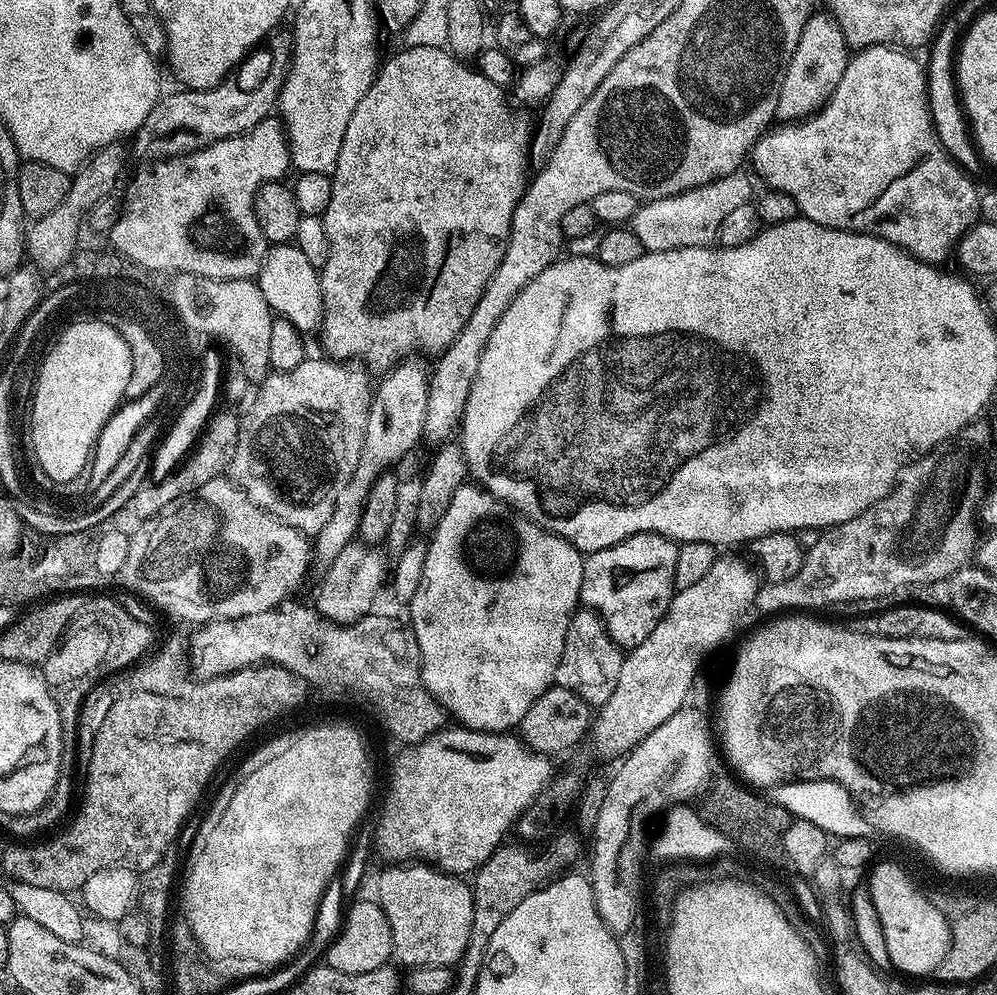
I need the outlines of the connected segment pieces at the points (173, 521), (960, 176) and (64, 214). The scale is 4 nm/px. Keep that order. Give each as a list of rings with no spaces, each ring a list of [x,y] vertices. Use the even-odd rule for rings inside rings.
[[[228,478],[206,482],[206,486],[198,486],[196,493],[170,502],[170,506],[166,506],[166,510],[162,510],[157,516],[147,520],[145,524],[139,525],[131,533],[131,538],[130,550],[126,554],[126,562],[122,566],[119,579],[121,581],[124,580],[125,586],[130,591],[137,592],[140,596],[145,596],[154,607],[161,608],[166,615],[173,616],[176,620],[189,620],[192,626],[209,624],[212,620],[233,620],[234,618],[242,618],[246,614],[262,614],[281,607],[287,601],[284,599],[295,590],[300,579],[307,572],[308,560],[310,564],[314,556],[314,548],[310,543],[309,537],[305,536],[303,532],[286,526],[278,518],[270,515],[269,512],[264,512],[240,487],[232,483],[231,479]]]
[[[875,44],[873,48],[859,49],[849,59],[846,74],[842,74],[842,82],[838,82],[834,94],[826,101],[824,107],[806,120],[793,123],[791,126],[776,126],[780,128],[773,127],[765,132],[752,148],[750,160],[751,163],[756,163],[755,175],[757,177],[760,175],[768,183],[769,189],[786,191],[798,202],[800,216],[803,219],[847,232],[869,232],[871,236],[889,240],[891,244],[904,248],[917,260],[940,266],[947,256],[953,255],[958,241],[968,232],[968,229],[977,223],[980,192],[972,185],[971,178],[948,157],[948,152],[944,149],[945,141],[936,133],[936,128],[932,124],[932,111],[928,109],[928,81],[925,69],[912,56],[915,55],[886,44]]]
[[[117,142],[98,149],[71,177],[72,185],[70,190],[66,190],[66,198],[62,198],[62,203],[50,210],[50,214],[32,220],[27,225],[26,256],[29,261],[32,259],[37,264],[35,267],[41,273],[58,271],[75,254],[80,231],[85,231],[91,208],[97,206],[102,198],[117,191],[116,179],[124,172],[124,146],[123,143]]]

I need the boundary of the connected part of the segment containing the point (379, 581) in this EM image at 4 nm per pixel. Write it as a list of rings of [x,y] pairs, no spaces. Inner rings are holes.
[[[359,542],[348,544],[346,550],[342,550],[342,554],[338,554],[338,558],[334,558],[334,562],[330,562],[330,566],[323,569],[324,581],[321,582],[320,593],[314,601],[316,611],[332,623],[340,625],[353,624],[355,620],[361,620],[363,616],[369,615],[375,609],[372,607],[376,604],[376,595],[384,584],[384,564],[386,565],[385,557],[375,547]]]

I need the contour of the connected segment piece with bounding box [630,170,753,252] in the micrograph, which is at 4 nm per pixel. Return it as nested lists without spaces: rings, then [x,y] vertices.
[[[741,170],[731,172],[709,184],[686,190],[682,194],[663,196],[660,200],[641,203],[630,227],[644,246],[645,252],[661,252],[675,248],[707,248],[717,243],[722,221],[737,206],[746,206],[753,199],[753,177]]]

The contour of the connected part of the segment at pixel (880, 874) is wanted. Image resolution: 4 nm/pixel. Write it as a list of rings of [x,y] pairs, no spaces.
[[[884,858],[873,863],[870,868],[872,882],[870,889],[874,908],[878,912],[878,921],[881,922],[883,937],[886,938],[887,953],[890,954],[890,962],[893,969],[898,973],[905,972],[908,976],[924,976],[927,972],[935,973],[940,967],[942,958],[948,953],[948,943],[952,941],[952,929],[950,920],[943,911],[935,909],[927,901],[920,890],[907,882],[906,876],[892,869],[892,858]]]

